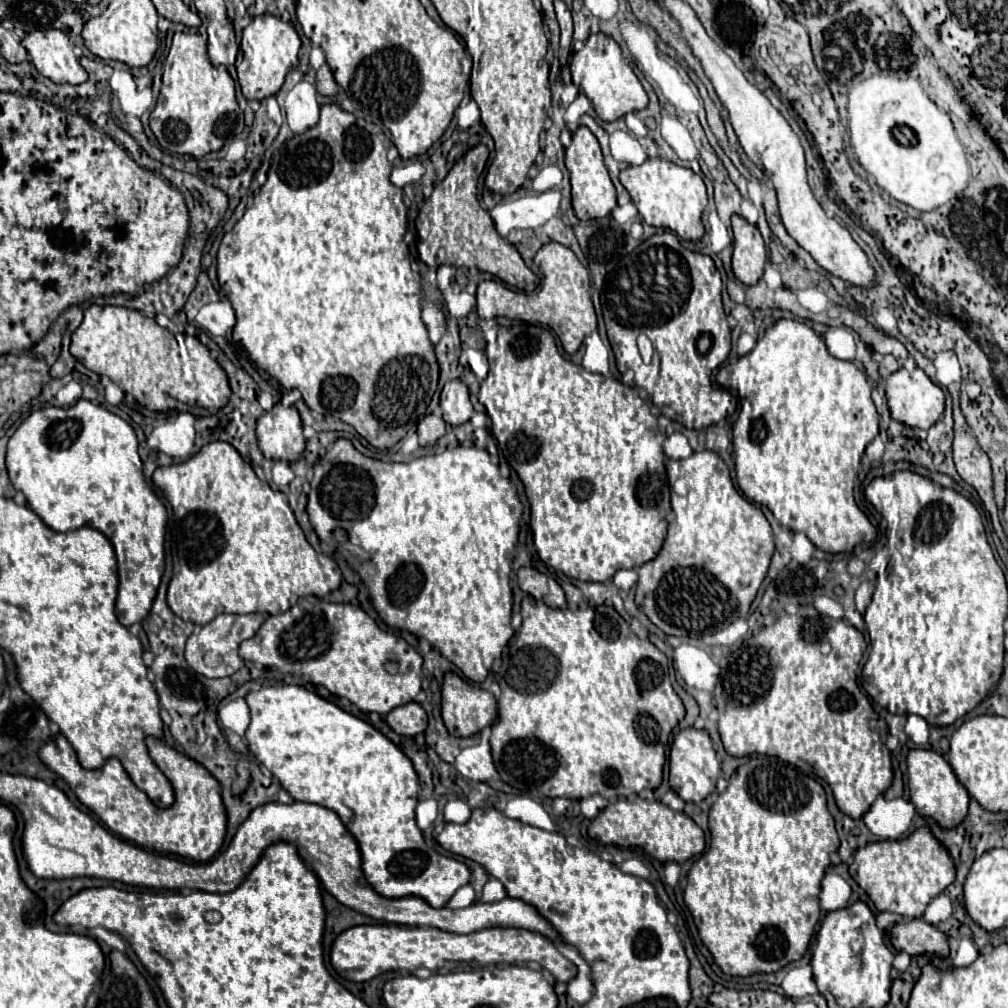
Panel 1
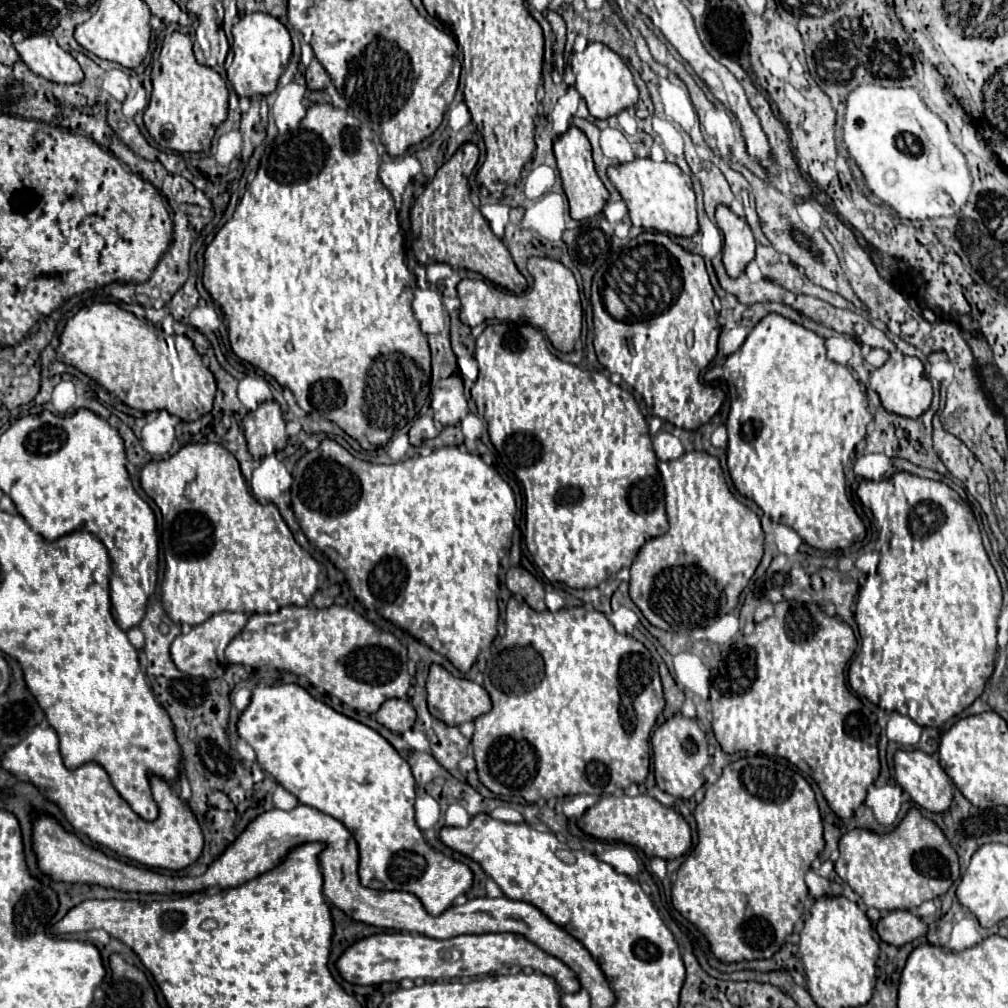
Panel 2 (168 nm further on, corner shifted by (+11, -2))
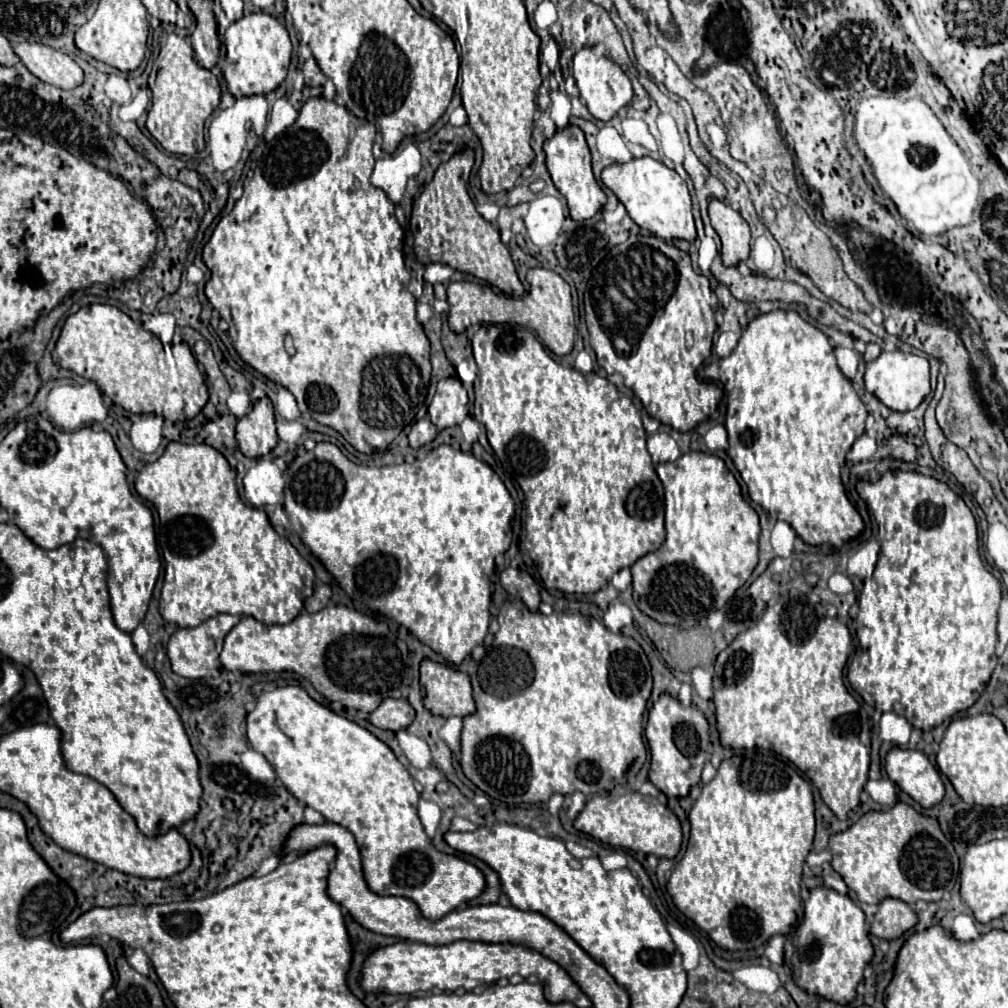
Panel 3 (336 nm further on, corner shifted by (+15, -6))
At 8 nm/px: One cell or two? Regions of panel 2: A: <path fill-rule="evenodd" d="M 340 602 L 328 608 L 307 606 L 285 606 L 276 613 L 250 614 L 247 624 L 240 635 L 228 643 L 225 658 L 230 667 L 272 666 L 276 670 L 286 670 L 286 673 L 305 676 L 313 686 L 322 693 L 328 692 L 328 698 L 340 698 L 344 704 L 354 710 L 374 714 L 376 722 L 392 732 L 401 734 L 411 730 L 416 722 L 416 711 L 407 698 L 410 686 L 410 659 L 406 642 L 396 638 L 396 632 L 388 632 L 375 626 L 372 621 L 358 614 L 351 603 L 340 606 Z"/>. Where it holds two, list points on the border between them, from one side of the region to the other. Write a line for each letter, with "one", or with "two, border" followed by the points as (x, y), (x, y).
A: two, border (407, 698), (391, 697), (374, 714)

